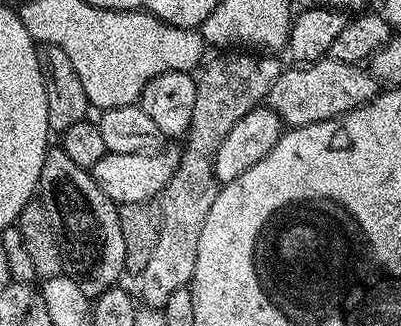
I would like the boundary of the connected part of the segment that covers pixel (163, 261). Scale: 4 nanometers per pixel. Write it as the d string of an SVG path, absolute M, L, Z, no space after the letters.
M220 53L217 59L209 58L199 68L196 80L196 96L194 97L194 117L190 121L190 129L182 143L180 164L158 196L162 209L162 233L158 233L158 245L146 265L144 274L139 276L140 291L144 294L145 304L153 308L163 308L164 302L178 289L188 287L192 282L194 265L198 261L198 237L202 237L202 225L206 225L206 216L210 214L210 205L214 205L214 197L218 190L214 173L214 157L218 153L218 145L226 141L226 133L246 117L254 108L267 100L274 81L278 81L282 64L272 53Z

